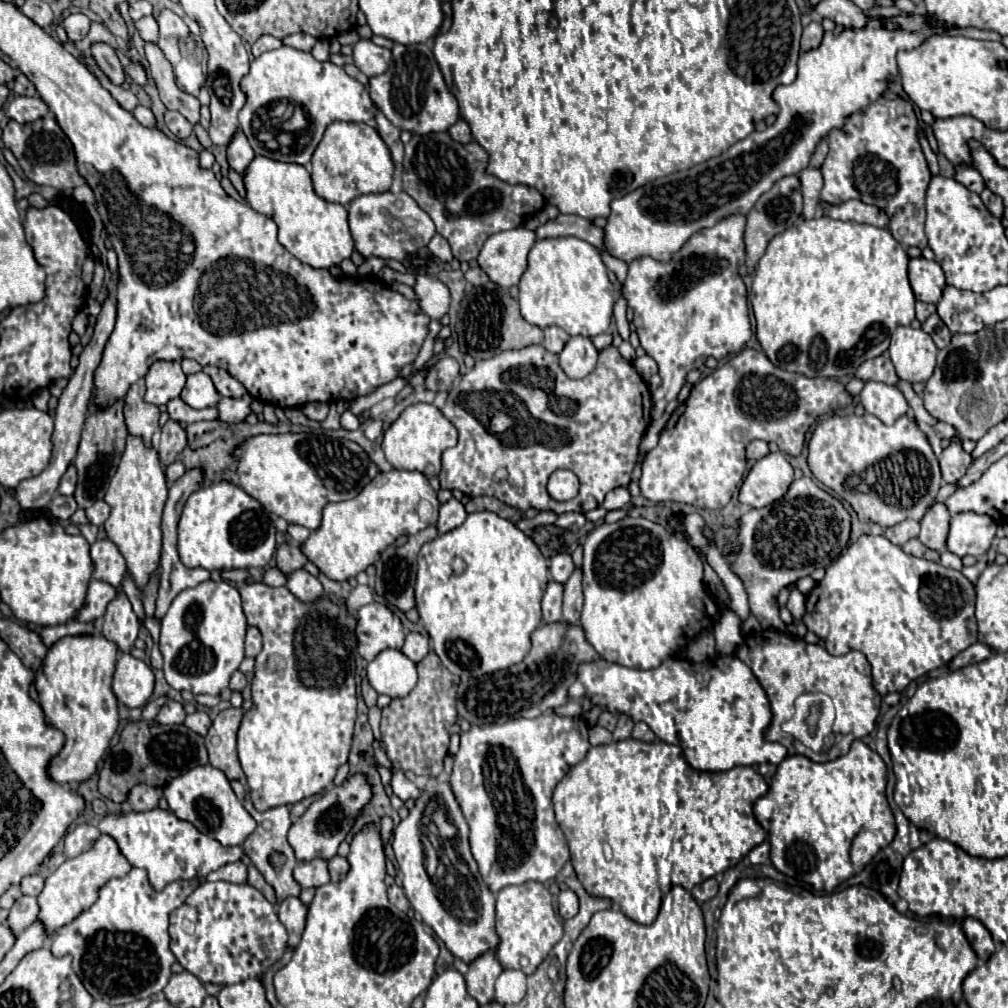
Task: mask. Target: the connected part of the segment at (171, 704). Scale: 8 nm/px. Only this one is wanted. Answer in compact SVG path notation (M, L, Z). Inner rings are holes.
M166 700L166 704L160 708L156 722L158 724L182 724L186 718L186 712L180 702L176 700Z

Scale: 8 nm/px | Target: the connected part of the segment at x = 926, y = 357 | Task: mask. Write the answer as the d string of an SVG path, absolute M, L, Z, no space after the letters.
M898 326L892 334L890 358L900 380L908 380L910 384L926 382L936 368L936 354L938 348L932 336L922 328Z

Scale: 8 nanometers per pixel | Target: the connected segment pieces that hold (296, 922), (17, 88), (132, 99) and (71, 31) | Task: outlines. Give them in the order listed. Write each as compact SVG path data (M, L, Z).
M286 898L278 906L278 920L286 926L288 930L288 948L296 948L300 942L300 936L304 932L306 924L306 906L298 898Z
M18 72L16 80L14 80L14 92L20 94L20 96L34 96L36 88L34 88L34 84L22 72Z
M88 56L86 58L86 62L88 62L88 68L96 74L96 78L100 80L100 84L114 96L114 100L122 106L122 108L126 108L126 110L134 110L136 106L138 106L138 100L136 100L136 96L130 92L130 90L124 90L124 88L120 88L120 86L114 86L104 74L102 74L102 70L96 66L96 62L94 62L94 58L92 56Z
M70 14L68 18L64 18L62 26L64 26L66 34L68 34L68 40L78 42L78 40L82 40L82 38L88 34L90 20L88 20L88 16L84 16L84 14Z

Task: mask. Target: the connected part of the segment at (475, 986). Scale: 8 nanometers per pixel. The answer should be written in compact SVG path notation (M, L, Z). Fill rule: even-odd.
M488 950L480 954L476 960L468 964L468 972L464 974L468 994L478 1002L478 1004L488 1004L494 1000L494 982L500 976L502 966L496 960L494 952Z

